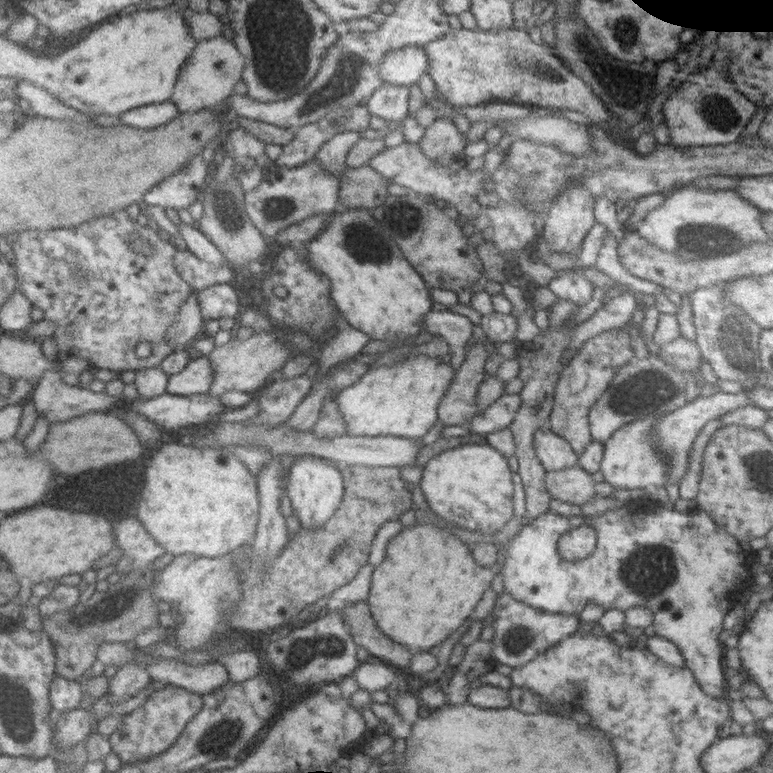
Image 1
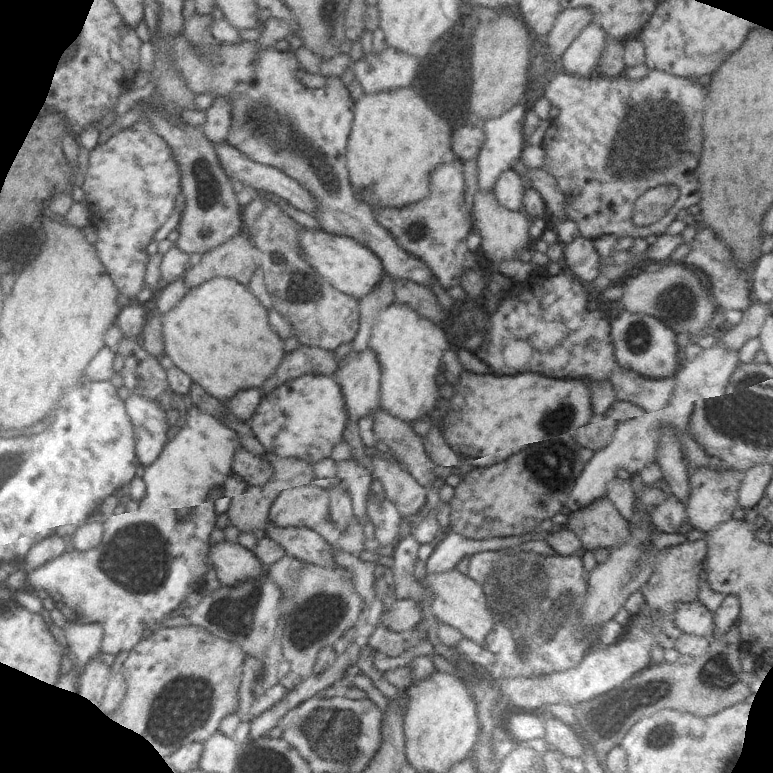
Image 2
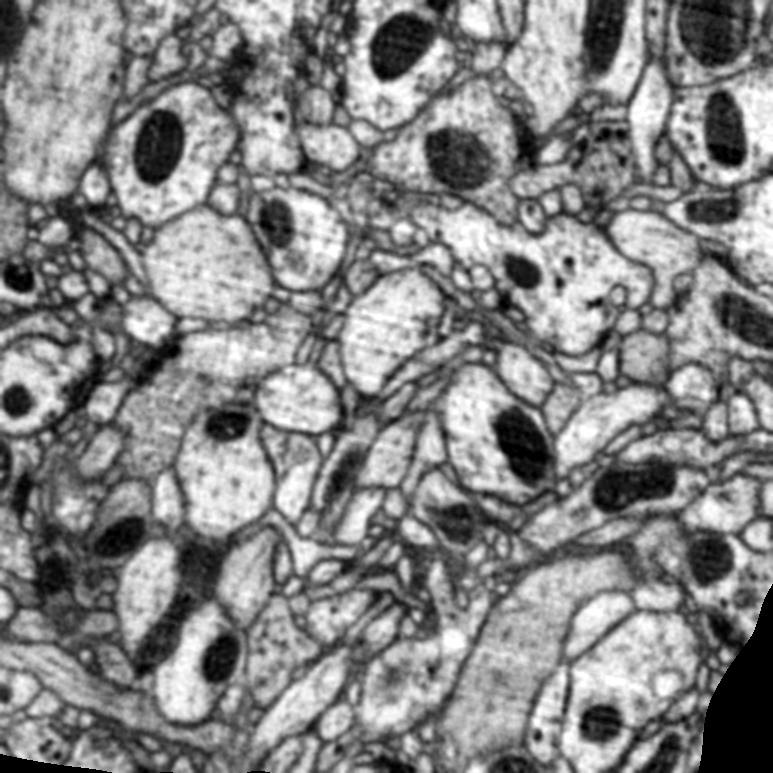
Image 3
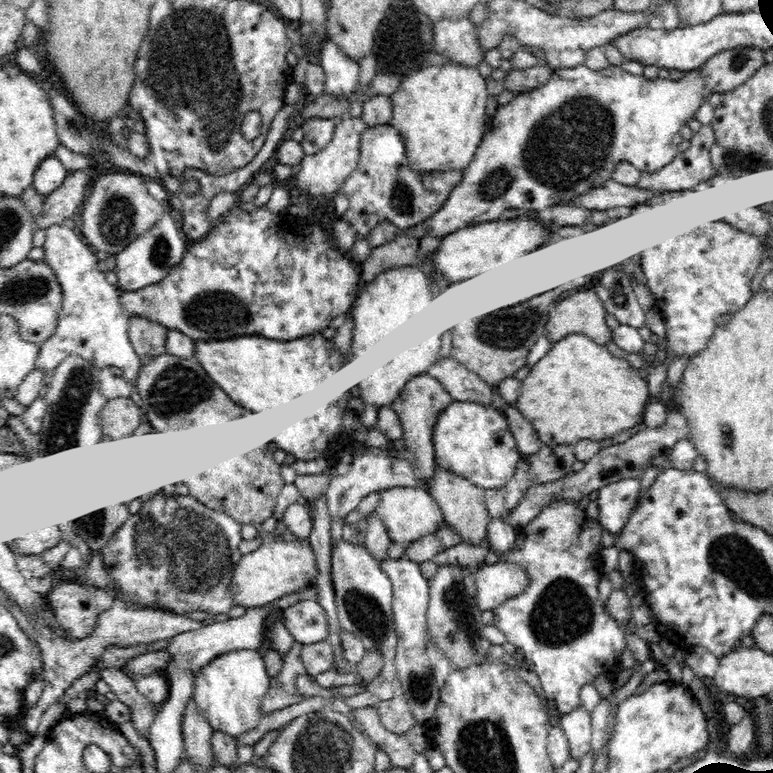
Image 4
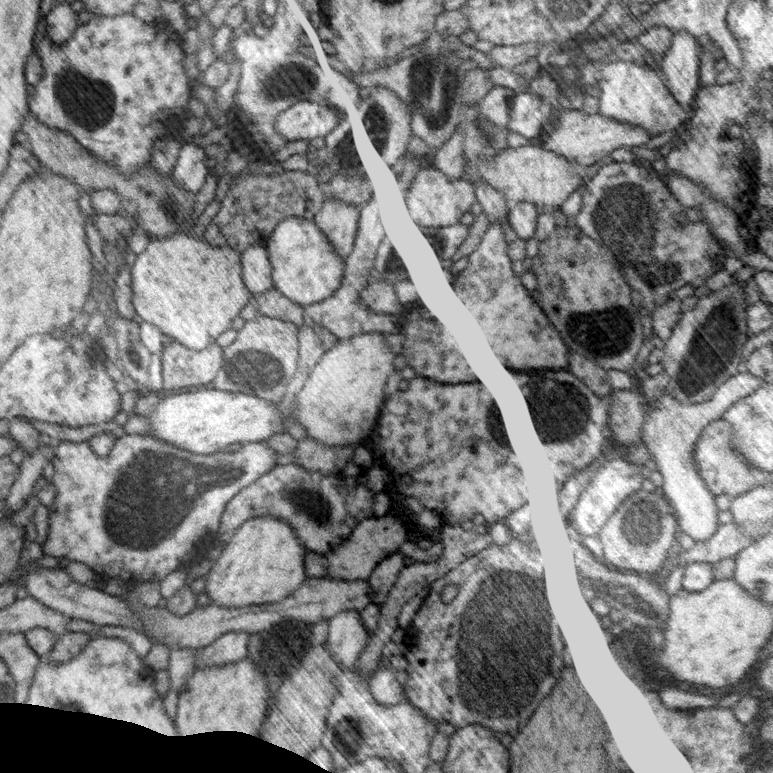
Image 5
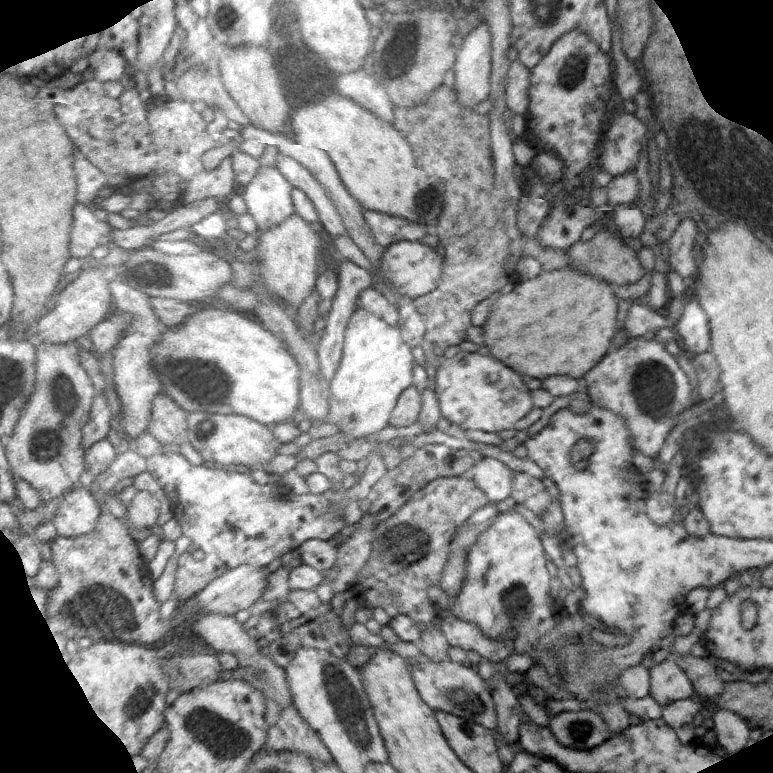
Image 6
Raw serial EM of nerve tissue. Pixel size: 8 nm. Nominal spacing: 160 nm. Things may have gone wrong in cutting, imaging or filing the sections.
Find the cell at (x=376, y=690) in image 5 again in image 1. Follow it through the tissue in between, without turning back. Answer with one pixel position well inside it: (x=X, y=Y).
(x=18, y=357)

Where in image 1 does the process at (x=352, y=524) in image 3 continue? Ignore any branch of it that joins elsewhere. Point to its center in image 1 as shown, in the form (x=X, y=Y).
(x=196, y=379)

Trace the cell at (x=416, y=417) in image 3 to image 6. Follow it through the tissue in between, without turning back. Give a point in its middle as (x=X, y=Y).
(x=287, y=251)

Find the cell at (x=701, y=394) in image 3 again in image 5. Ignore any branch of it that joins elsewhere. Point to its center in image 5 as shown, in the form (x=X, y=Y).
(x=763, y=424)

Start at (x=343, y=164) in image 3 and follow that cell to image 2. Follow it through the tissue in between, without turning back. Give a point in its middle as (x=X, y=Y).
(x=307, y=504)

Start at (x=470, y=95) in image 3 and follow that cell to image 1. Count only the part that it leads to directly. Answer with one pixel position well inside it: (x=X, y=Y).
(x=591, y=370)

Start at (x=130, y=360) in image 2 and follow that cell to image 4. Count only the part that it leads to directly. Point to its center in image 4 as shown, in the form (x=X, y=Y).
(x=648, y=447)

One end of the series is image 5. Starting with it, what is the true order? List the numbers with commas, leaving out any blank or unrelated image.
5, 4, 2, 1, 6, 3

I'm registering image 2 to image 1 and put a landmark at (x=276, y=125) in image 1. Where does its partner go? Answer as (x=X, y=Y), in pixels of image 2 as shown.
(x=715, y=375)

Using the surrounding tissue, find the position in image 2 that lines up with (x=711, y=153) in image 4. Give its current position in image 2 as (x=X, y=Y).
(x=130, y=91)

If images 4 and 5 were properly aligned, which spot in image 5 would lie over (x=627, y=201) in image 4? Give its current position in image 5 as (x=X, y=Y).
(x=109, y=431)

